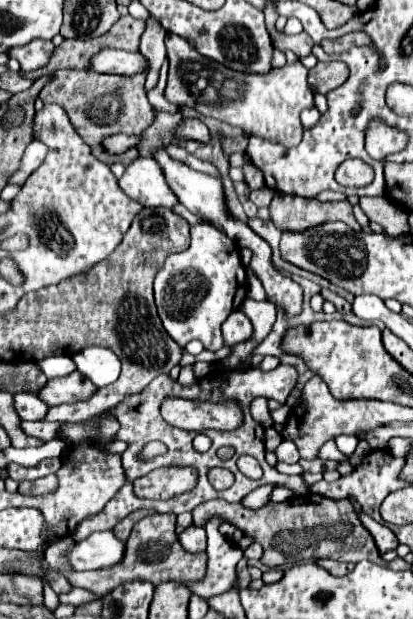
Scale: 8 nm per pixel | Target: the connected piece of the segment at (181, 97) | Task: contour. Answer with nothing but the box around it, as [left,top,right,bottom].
[165,33,315,147]

